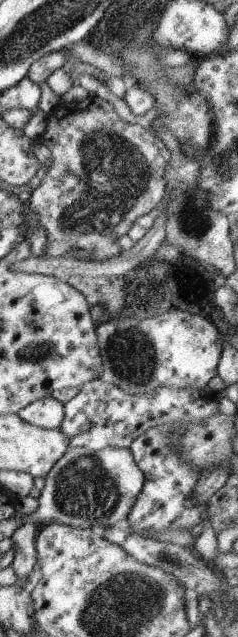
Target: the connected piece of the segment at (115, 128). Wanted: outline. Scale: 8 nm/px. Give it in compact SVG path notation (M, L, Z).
M89 95L85 99L77 102L59 102L52 110L50 110L45 117L46 127L37 141L44 144L51 153L51 162L48 169L39 181L38 186L33 189L29 195L28 203L29 209L38 217L38 223L45 231L46 250L44 251L45 257L74 257L75 259L84 259L90 261L102 261L112 256L117 256L121 249L116 243L116 239L121 235L127 233L130 227L134 224L134 219L140 215L144 215L152 211L165 195L165 167L170 161L170 152L162 141L153 136L147 129L142 128L136 122L121 120L112 104L106 102L102 98L95 95Z

